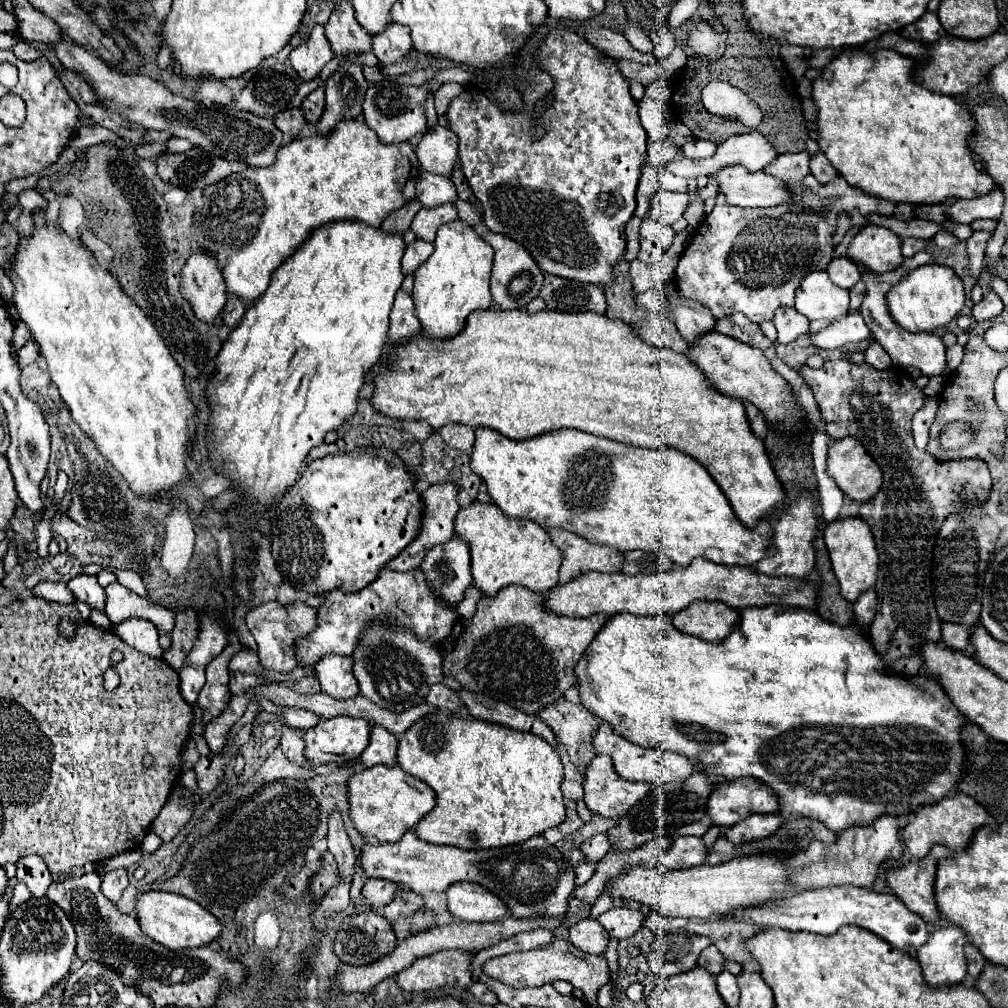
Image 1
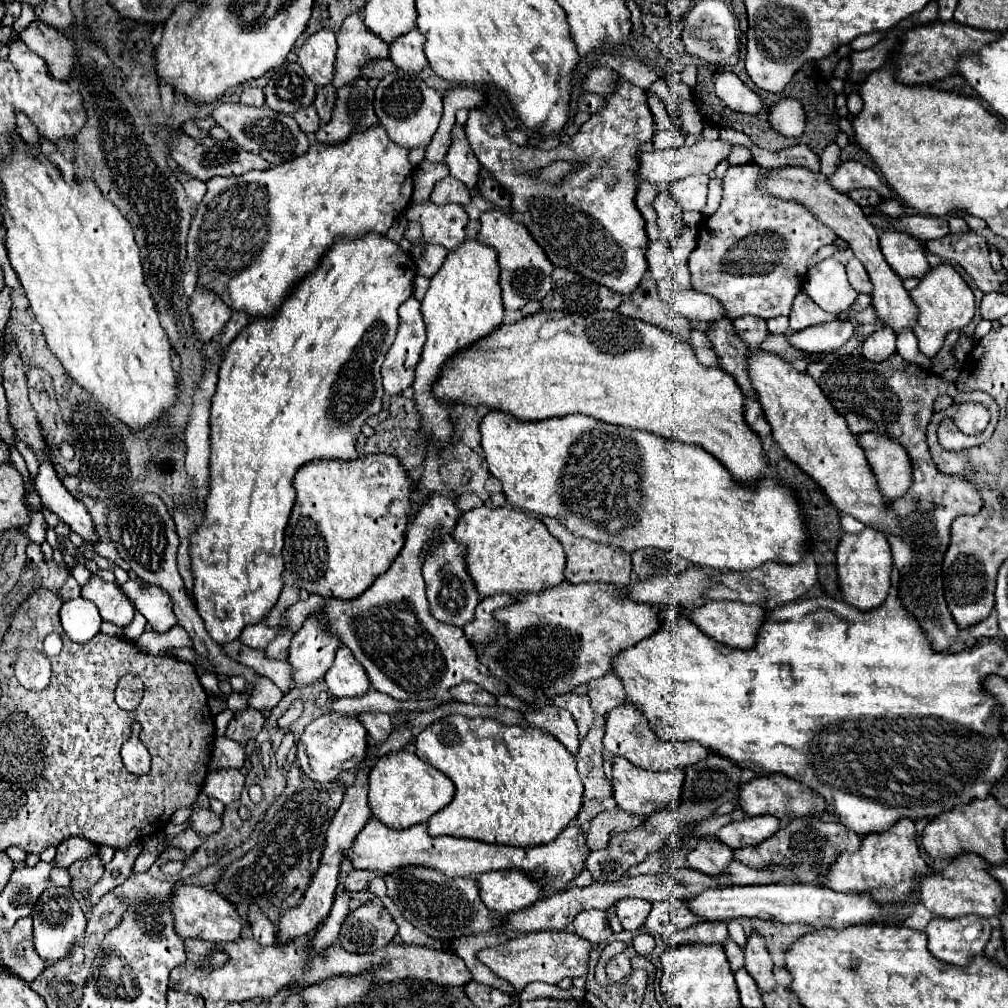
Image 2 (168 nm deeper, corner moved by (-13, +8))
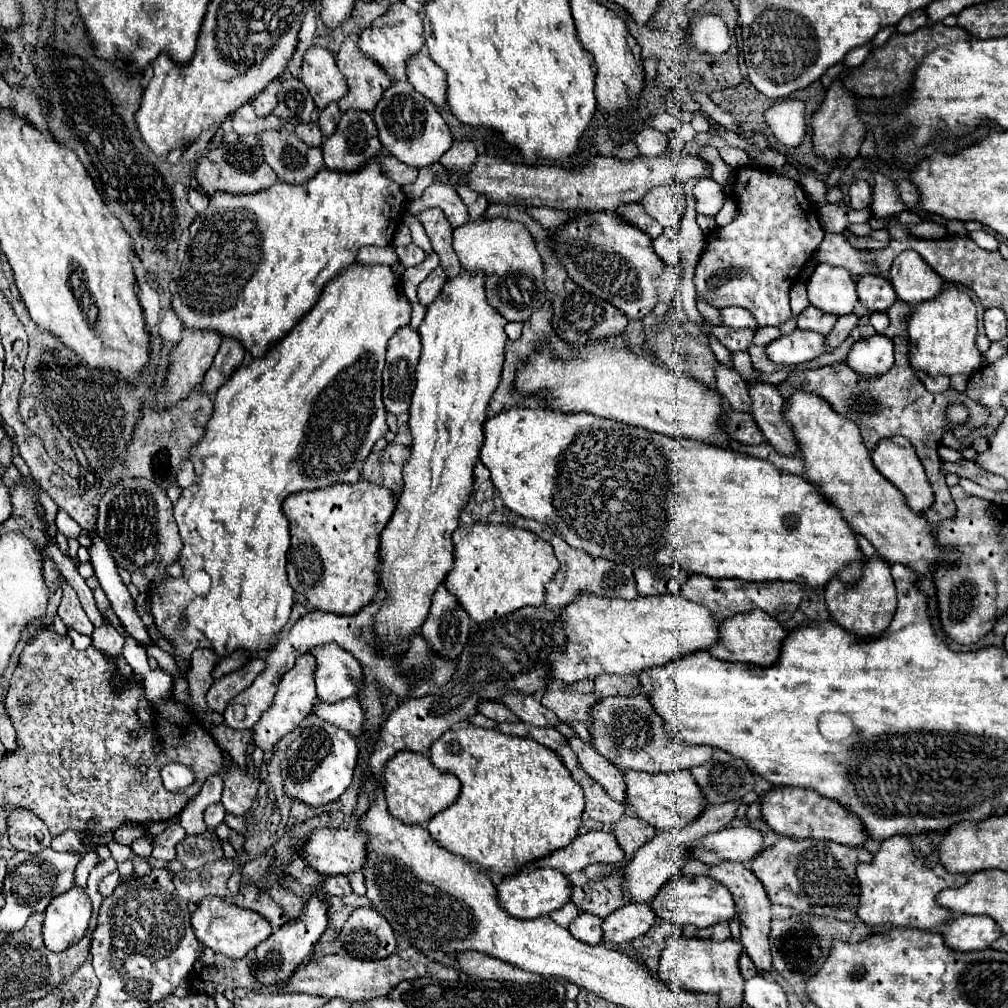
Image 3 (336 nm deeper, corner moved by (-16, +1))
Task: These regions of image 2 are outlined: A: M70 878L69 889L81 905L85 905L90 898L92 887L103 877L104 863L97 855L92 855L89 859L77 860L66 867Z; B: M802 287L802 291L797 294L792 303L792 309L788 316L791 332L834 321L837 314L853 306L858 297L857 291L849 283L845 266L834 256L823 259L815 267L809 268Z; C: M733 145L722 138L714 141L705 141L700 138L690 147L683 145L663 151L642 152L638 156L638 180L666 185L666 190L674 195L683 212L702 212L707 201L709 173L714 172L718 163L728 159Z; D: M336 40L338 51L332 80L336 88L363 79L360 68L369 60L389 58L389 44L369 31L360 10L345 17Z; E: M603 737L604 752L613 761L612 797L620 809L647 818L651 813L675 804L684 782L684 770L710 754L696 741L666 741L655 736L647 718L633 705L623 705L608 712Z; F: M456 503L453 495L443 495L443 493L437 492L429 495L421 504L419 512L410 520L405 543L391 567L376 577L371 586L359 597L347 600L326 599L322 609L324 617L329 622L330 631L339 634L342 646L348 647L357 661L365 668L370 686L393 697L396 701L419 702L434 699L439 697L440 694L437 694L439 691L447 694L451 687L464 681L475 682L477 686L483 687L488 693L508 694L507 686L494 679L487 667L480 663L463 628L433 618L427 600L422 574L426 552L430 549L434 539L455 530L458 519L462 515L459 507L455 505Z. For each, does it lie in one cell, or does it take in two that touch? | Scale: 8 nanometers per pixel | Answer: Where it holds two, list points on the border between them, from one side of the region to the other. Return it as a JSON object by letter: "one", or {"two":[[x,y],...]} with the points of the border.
{"A":"one","B":{"two":[[802,291],[823,309],[836,314]]},"C":{"two":[[708,175],[706,173],[691,174],[666,185]]},"D":"one","E":{"two":[[611,756],[614,754],[624,756],[636,766],[654,771],[678,767],[684,769]]},"F":"one"}

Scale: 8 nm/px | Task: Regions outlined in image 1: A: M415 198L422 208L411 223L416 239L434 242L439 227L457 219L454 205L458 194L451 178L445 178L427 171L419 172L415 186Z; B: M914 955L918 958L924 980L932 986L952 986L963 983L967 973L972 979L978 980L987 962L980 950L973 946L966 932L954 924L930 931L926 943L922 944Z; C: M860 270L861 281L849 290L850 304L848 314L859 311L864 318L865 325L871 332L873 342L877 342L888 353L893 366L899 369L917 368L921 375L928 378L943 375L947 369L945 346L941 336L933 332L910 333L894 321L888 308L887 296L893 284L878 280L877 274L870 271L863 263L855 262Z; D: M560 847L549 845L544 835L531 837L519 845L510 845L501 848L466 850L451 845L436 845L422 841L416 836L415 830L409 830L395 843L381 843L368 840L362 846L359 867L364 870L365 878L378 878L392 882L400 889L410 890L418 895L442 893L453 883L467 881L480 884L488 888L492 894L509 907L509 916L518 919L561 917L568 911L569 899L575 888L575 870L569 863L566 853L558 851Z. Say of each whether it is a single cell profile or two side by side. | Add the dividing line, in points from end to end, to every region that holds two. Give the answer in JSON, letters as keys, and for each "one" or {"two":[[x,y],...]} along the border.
{"A":{"two":[[453,204],[445,202],[433,207],[422,206]]},"B":{"two":[[969,940],[963,947],[967,972]]},"C":{"two":[[862,279],[864,292],[858,307],[859,310]]},"D":"one"}

